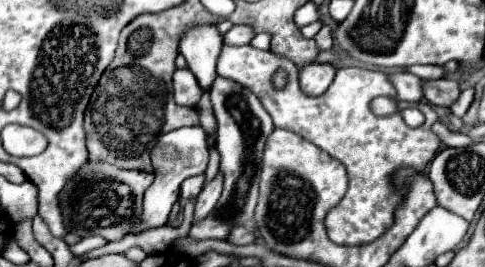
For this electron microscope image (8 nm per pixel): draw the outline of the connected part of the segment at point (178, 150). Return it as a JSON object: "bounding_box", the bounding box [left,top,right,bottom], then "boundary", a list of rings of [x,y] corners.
{"bounding_box":[131,125,209,233],"boundary":[[[195,125],[195,127],[183,127],[183,129],[175,129],[175,131],[161,135],[157,145],[151,151],[151,161],[153,161],[153,169],[155,169],[155,181],[145,191],[141,223],[135,229],[131,229],[131,233],[139,233],[139,231],[145,231],[151,227],[161,227],[167,223],[171,207],[179,199],[181,183],[187,177],[205,173],[205,169],[207,169],[207,163],[209,163],[207,133],[203,131],[201,125]]]}

